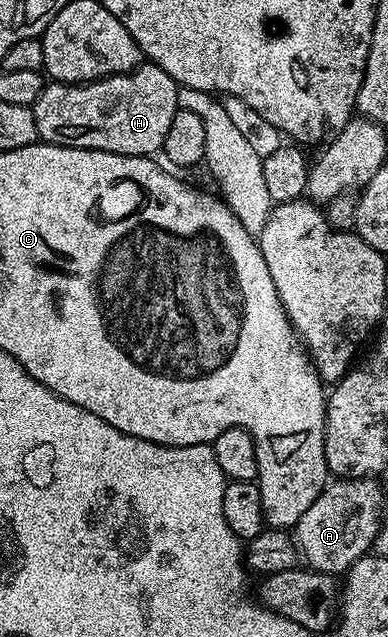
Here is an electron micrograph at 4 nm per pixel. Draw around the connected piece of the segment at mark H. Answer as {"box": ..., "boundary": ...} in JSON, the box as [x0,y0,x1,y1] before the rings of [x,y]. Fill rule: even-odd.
{"box":[33,63,180,157],"boundary":[[[150,63],[140,64],[130,73],[100,77],[98,81],[51,81],[44,84],[33,106],[39,141],[130,157],[151,157],[162,150],[173,115],[180,108],[179,89],[178,81]]]}

